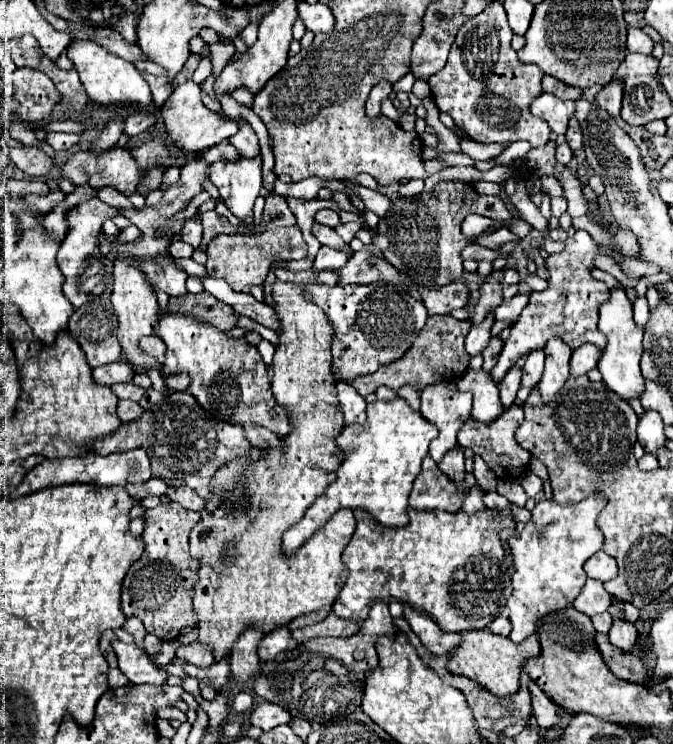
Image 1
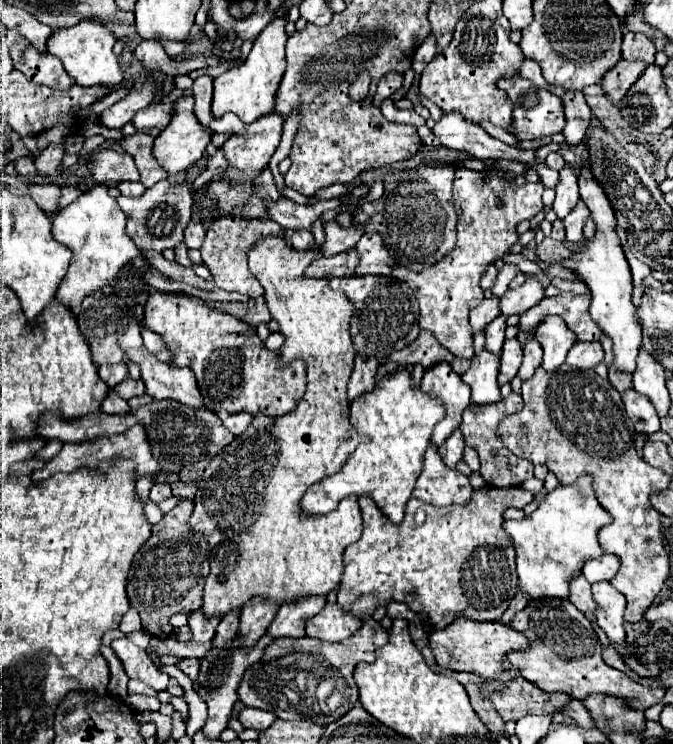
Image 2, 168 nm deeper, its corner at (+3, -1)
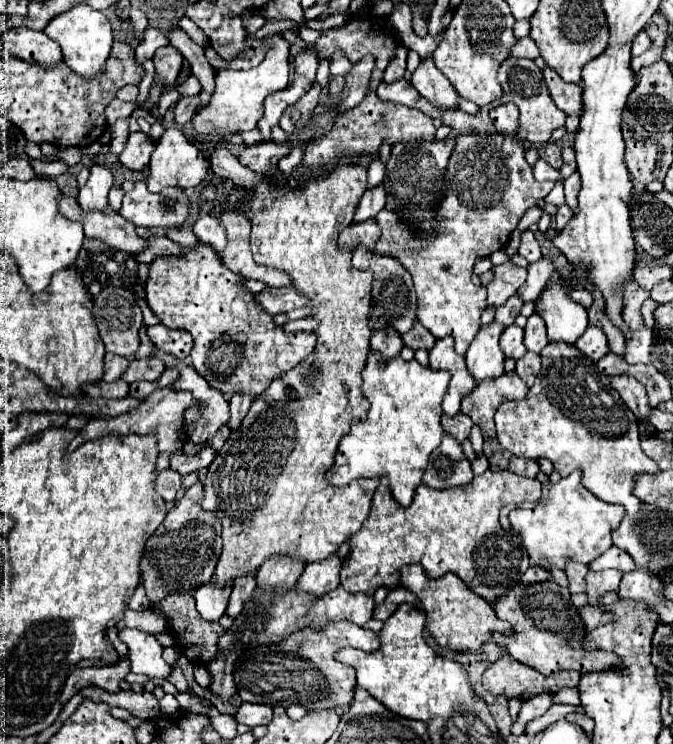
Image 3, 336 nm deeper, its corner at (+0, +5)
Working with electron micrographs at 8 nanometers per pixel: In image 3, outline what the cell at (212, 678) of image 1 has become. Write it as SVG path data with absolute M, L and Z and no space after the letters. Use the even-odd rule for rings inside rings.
M256 574L252 576L242 576L242 578L236 578L234 580L234 586L232 586L232 594L230 594L230 602L228 602L228 610L226 614L230 618L236 618L244 606L244 602L252 596L256 588Z

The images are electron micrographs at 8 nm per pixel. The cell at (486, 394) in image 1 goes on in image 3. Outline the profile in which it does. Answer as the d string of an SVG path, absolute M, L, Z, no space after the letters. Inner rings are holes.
M490 322L480 328L466 352L466 364L476 382L498 378L504 374L504 352L498 344L504 326Z

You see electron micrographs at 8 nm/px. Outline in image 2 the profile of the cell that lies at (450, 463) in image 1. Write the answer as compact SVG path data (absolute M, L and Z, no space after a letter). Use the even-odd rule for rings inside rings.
M455 430L455 432L447 438L447 442L441 446L441 450L439 450L439 456L441 456L441 460L445 462L445 466L455 468L457 462L461 460L463 448L465 448L465 444L463 444L463 436L461 436L459 430Z

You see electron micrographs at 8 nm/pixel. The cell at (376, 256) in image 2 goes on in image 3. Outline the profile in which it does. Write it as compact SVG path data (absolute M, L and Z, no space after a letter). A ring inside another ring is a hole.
M500 104L490 110L490 120L496 126L496 132L492 134L474 132L466 136L456 136L456 148L448 160L448 172L444 174L444 198L440 200L436 224L432 226L432 236L428 236L428 232L416 232L416 228L404 224L404 220L400 220L400 216L396 216L394 212L382 210L376 216L382 228L382 236L376 242L374 252L398 258L404 264L404 268L412 274L414 284L424 284L424 290L416 290L418 322L426 326L436 338L454 336L456 352L462 356L466 354L470 342L478 334L480 316L486 308L484 286L474 286L470 282L476 258L490 256L492 252L504 248L524 212L536 206L536 202L554 188L554 182L538 182L532 176L532 166L524 158L524 144L516 140L518 108L514 104Z

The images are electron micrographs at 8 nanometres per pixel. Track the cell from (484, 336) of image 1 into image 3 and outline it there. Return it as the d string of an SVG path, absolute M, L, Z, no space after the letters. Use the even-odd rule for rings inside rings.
M512 262L500 264L500 266L492 266L494 278L490 280L488 288L488 306L502 306L512 294L518 292L518 288L524 284L526 280L526 268L520 268Z

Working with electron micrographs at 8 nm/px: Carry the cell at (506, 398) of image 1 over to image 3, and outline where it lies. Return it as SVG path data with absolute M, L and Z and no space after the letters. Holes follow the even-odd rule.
M512 324L512 326L508 326L502 332L502 336L500 336L500 348L504 350L506 356L518 360L518 358L522 358L526 354L526 348L524 348L522 340L524 340L524 330L518 328L516 324Z

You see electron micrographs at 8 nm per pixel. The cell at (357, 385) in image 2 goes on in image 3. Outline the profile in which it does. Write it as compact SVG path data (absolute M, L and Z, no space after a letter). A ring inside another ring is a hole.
M384 330L384 332L374 332L372 334L372 352L378 352L380 356L384 358L394 358L400 354L404 342L400 338L398 332L392 332L392 330Z

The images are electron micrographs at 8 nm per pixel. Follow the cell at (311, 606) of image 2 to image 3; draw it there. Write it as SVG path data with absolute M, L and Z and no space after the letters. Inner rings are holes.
M332 554L328 560L320 560L320 564L308 564L296 584L296 590L310 592L314 596L328 594L340 584L340 568L342 560L338 554Z

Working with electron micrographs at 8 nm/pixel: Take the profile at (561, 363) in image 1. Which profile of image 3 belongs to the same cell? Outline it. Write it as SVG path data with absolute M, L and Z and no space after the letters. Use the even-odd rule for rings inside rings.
M562 278L550 284L536 300L536 312L546 322L550 342L574 344L588 326L586 308L570 298L572 290L572 278Z

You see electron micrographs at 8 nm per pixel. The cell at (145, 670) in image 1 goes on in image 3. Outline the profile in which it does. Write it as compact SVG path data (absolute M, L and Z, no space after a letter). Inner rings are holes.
M124 628L120 630L120 640L128 644L128 658L134 674L160 676L166 678L172 672L172 666L162 658L162 646L152 634L144 634L140 630Z

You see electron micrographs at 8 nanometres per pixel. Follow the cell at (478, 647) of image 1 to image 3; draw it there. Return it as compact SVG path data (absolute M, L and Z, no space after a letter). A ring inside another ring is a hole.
M410 564L400 568L400 584L412 594L416 594L426 612L426 628L430 630L432 638L444 648L464 652L480 650L494 630L500 630L502 634L512 634L510 624L502 622L492 610L492 606L482 596L472 592L466 584L462 584L462 580L454 574L442 576L440 580L432 580L426 576L420 564Z

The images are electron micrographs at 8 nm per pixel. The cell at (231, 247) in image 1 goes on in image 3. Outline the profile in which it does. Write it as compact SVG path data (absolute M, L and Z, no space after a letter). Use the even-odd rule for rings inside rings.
M226 212L220 216L226 232L228 244L222 250L222 262L246 279L260 280L272 288L288 287L292 278L272 267L254 262L248 238L250 238L250 220L238 212Z

